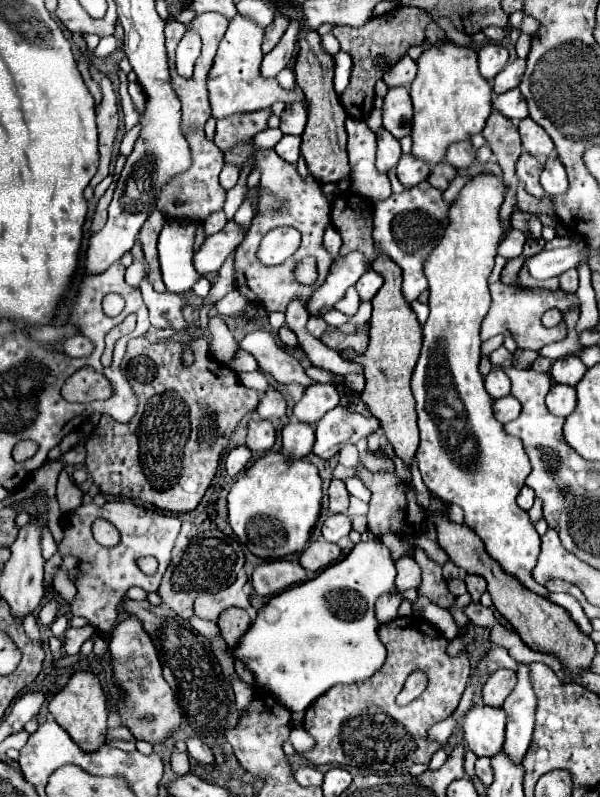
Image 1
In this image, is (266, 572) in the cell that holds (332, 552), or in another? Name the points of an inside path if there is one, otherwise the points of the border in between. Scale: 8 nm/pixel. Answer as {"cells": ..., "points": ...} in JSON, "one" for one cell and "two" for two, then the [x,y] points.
{"cells":"two","points":[[296,560],[309,573]]}

